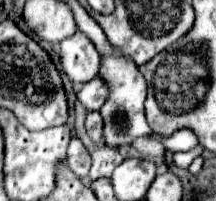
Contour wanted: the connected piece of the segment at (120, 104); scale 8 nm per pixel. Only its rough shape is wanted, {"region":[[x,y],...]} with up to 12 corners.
{"region":[[118,48],[102,56],[106,146],[122,154],[154,134],[144,116],[146,80]]}

